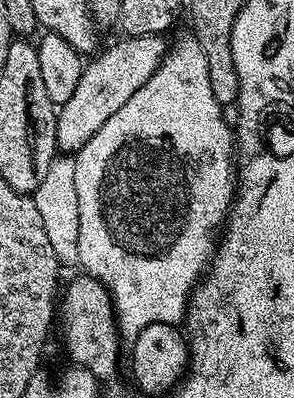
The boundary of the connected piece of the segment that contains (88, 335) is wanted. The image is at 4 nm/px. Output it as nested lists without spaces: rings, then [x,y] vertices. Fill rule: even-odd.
[[[81,274],[78,280],[73,280],[69,284],[69,289],[64,289],[59,300],[59,328],[65,331],[65,348],[69,351],[69,356],[74,361],[74,365],[86,368],[87,371],[96,376],[98,381],[106,382],[117,372],[117,340],[119,341],[119,329],[117,318],[113,310],[113,298],[109,294],[108,288],[90,274]]]

